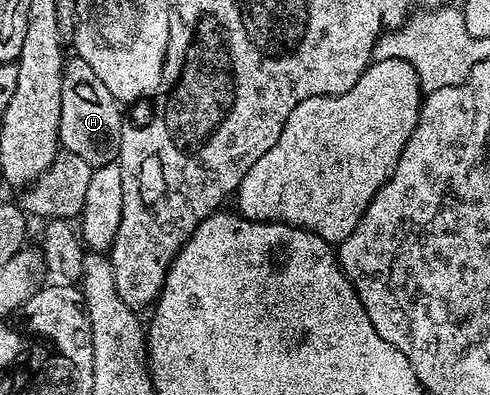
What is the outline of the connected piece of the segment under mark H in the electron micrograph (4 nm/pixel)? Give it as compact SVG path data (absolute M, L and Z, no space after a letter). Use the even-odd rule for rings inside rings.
M66 59L59 126L59 144L64 151L79 154L79 158L94 166L114 163L121 151L121 111L122 105L103 83L103 78L99 78L99 74L95 74L85 60Z

